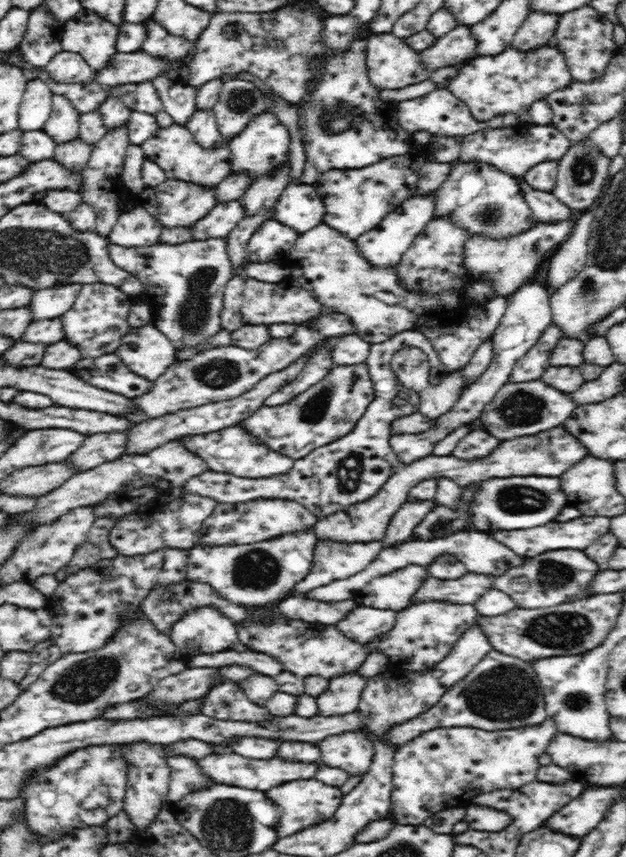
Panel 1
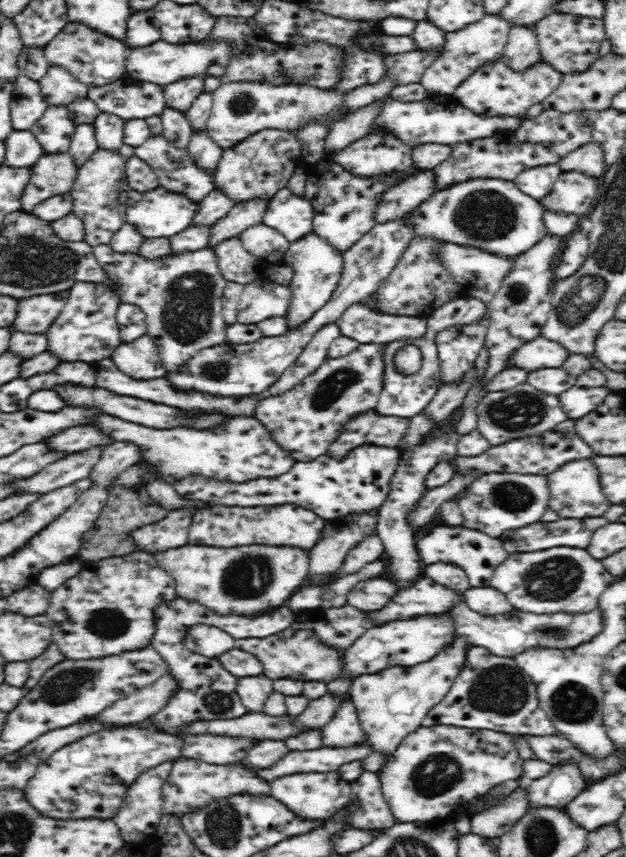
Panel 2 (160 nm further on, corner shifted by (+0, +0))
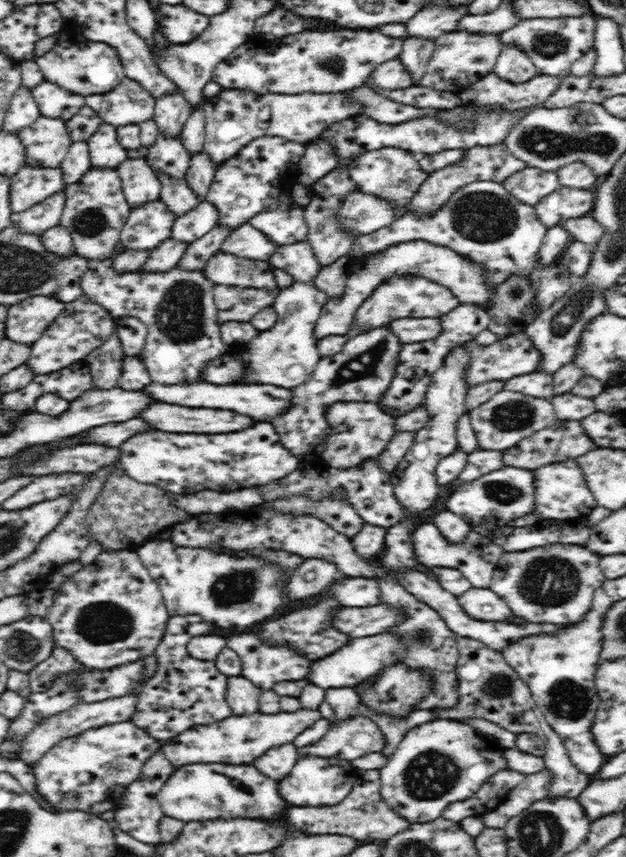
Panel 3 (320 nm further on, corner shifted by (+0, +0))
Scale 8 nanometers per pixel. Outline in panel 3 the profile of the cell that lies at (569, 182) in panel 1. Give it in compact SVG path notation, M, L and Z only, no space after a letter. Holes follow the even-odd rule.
M560 186L536 204L535 213L541 224L549 229L564 220L589 215L594 206L594 192Z

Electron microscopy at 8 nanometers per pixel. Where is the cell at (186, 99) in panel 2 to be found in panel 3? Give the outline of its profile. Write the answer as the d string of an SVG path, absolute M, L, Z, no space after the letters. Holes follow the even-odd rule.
M177 89L170 96L162 96L157 99L152 119L161 134L177 138L181 136L181 130L192 110L193 106Z

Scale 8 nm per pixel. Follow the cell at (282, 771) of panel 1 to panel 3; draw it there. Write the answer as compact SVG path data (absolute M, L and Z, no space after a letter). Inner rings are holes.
M356 715L344 722L331 723L322 740L299 750L299 760L302 756L316 756L352 761L381 752L385 744L384 734L377 724L364 715Z

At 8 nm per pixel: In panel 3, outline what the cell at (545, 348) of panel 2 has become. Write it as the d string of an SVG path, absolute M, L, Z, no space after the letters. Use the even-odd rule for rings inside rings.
M525 332L510 335L488 346L478 345L474 339L466 341L463 346L470 355L467 366L468 376L466 376L468 387L489 381L508 381L516 376L531 374L536 372L536 367L540 364L540 351L533 345Z

